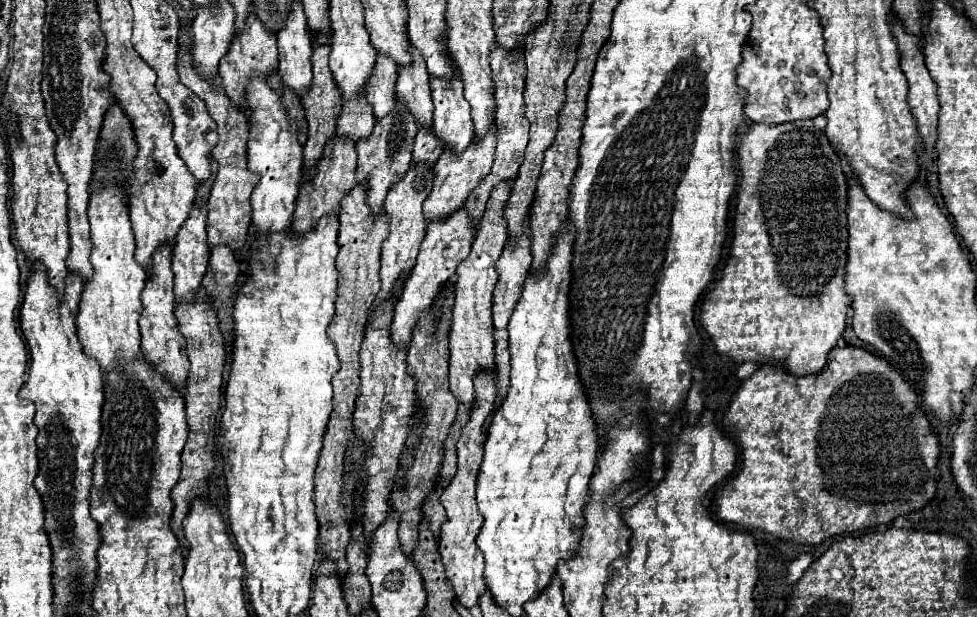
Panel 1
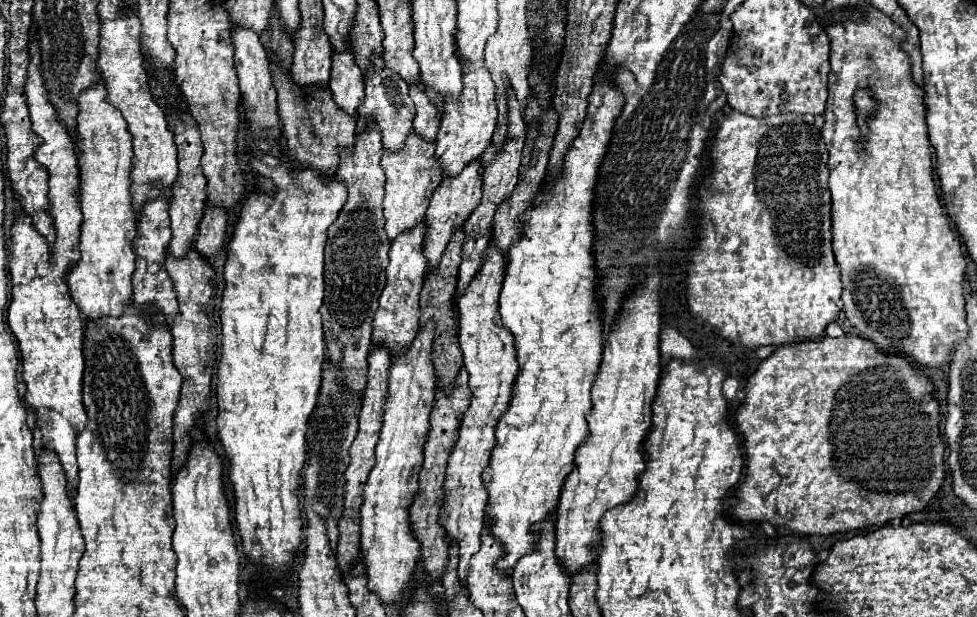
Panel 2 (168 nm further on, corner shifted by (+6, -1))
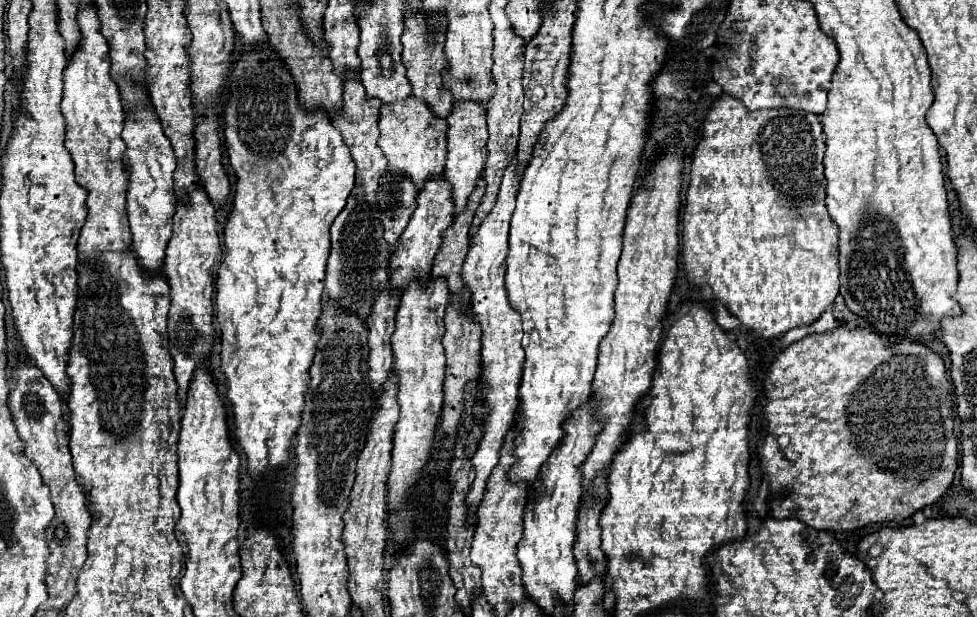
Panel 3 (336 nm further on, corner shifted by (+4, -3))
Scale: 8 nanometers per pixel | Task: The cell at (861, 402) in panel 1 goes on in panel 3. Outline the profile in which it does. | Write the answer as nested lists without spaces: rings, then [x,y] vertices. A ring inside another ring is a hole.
[[[839,326],[823,334],[809,334],[803,340],[787,346],[777,356],[765,378],[765,392],[769,400],[765,406],[765,418],[769,422],[769,428],[763,444],[759,446],[759,456],[761,456],[761,470],[769,476],[769,490],[775,496],[771,500],[773,518],[779,520],[797,518],[815,530],[833,530],[833,532],[857,530],[877,522],[891,522],[895,520],[895,516],[897,520],[905,520],[911,518],[917,510],[939,500],[955,478],[957,458],[959,458],[957,436],[955,436],[955,420],[957,420],[955,390],[953,390],[953,382],[947,378],[943,358],[921,342],[913,342],[913,340],[891,342],[885,336],[871,332],[867,328],[849,330],[845,326]]]

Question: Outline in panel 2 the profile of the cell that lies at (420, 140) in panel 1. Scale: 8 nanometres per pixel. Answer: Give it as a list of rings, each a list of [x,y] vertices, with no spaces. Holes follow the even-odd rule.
[[[421,84],[417,88],[411,88],[411,98],[415,104],[415,120],[413,120],[413,130],[417,136],[421,136],[427,142],[435,142],[437,132],[439,132],[439,122],[441,122],[441,106],[429,104],[425,100],[425,92],[421,92]]]

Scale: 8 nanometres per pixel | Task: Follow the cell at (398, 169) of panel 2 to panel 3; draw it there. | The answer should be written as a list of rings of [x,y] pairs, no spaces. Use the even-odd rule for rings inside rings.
[[[409,96],[401,102],[381,104],[379,108],[379,146],[395,172],[403,172],[413,178],[413,184],[421,190],[423,184],[443,174],[443,162],[447,158],[447,122],[431,112],[425,100]]]

